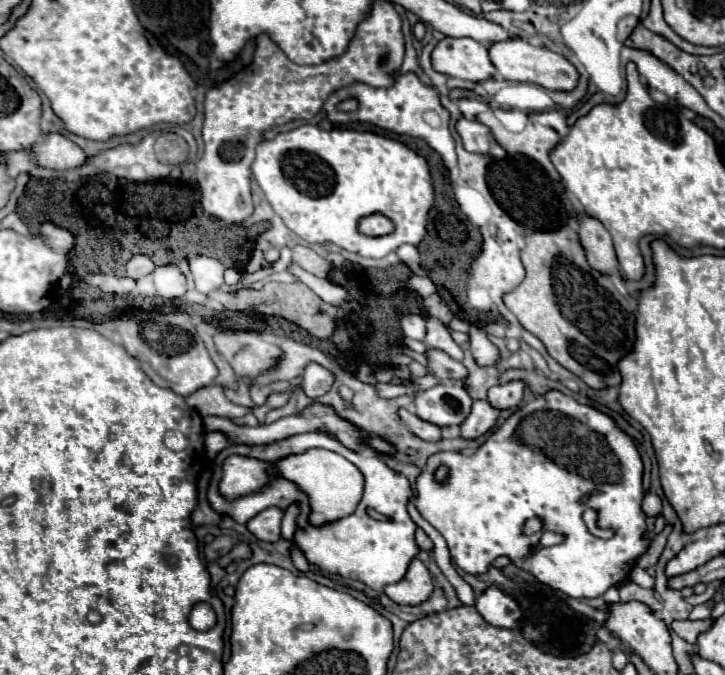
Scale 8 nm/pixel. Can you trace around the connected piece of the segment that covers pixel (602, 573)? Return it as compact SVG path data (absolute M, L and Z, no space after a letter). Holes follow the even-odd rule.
M548 391L530 403L522 403L522 407L510 419L506 419L504 425L500 425L474 455L466 457L462 453L436 453L430 457L426 469L416 481L414 505L420 515L442 533L454 563L462 571L482 575L496 557L512 551L512 563L532 573L538 581L566 593L568 597L594 599L606 593L610 587L626 581L636 565L636 559L648 547L648 541L642 539L646 533L642 499L642 459L632 439L622 433L608 415L596 411L594 407L580 405L560 391ZM520 439L532 439L532 445ZM440 465L448 469L448 479L444 483L436 479L436 469ZM588 507L598 511L600 527L616 529L612 539L598 539L586 529L582 513ZM532 517L542 521L540 533L556 531L566 535L566 541L554 547L540 547L540 533L530 537L522 535L524 523Z

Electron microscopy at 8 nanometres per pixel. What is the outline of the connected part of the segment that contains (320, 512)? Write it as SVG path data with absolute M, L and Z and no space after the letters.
M310 449L302 455L292 455L282 461L276 461L274 465L286 479L300 485L300 489L306 491L306 495L310 497L310 505L312 505L310 523L312 525L322 525L326 521L334 521L338 517L350 515L362 497L362 489L364 489L362 473L358 471L354 463L350 463L338 453L332 453L326 449Z

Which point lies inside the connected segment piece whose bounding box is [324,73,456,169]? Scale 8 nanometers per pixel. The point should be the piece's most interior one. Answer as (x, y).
(411, 108)

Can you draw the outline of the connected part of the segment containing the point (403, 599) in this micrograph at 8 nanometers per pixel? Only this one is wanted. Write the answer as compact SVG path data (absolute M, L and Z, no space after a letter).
M414 559L408 567L408 573L404 575L402 581L394 585L386 585L384 593L400 605L418 605L426 601L434 591L432 577L426 569L426 565L420 559Z

